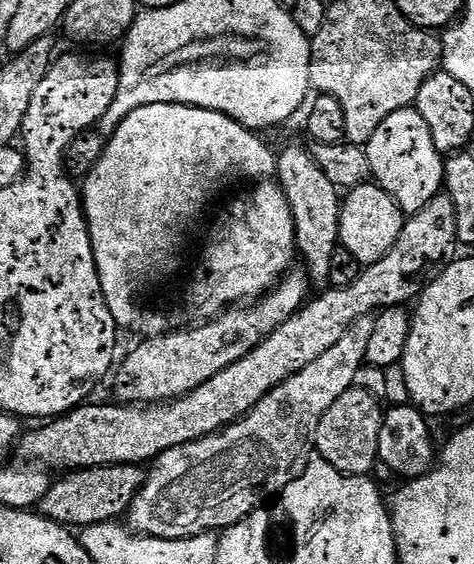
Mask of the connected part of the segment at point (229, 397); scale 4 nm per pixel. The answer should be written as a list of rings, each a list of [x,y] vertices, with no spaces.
[[[441,193],[435,195],[419,213],[411,216],[405,222],[402,233],[398,233],[398,241],[394,241],[394,245],[390,249],[390,253],[386,253],[386,257],[382,257],[382,261],[377,263],[367,264],[361,270],[358,281],[354,281],[354,285],[346,285],[345,287],[337,287],[335,289],[325,290],[323,293],[315,299],[315,297],[309,298],[305,302],[304,306],[297,311],[294,317],[290,317],[290,321],[286,321],[279,327],[275,333],[268,339],[264,339],[256,348],[248,354],[246,357],[242,357],[242,361],[238,361],[234,365],[230,365],[230,369],[222,369],[222,373],[218,373],[218,377],[210,377],[210,381],[206,381],[206,385],[198,385],[198,389],[194,389],[188,395],[183,395],[181,399],[173,399],[167,403],[149,403],[147,405],[117,405],[115,402],[109,401],[109,403],[92,403],[87,405],[81,405],[75,407],[74,410],[69,411],[67,415],[61,415],[51,421],[45,422],[37,431],[21,434],[18,440],[18,455],[20,451],[21,460],[27,461],[32,465],[43,465],[45,468],[53,469],[52,467],[64,467],[63,469],[79,469],[81,467],[109,467],[110,465],[126,465],[131,463],[133,465],[148,465],[152,460],[157,459],[162,453],[166,453],[170,449],[174,449],[178,445],[186,445],[187,443],[193,443],[199,439],[204,439],[207,435],[213,435],[216,431],[221,431],[224,427],[229,427],[232,423],[237,423],[243,415],[247,415],[251,411],[254,405],[258,405],[258,401],[262,401],[262,397],[266,397],[269,393],[277,387],[280,383],[285,383],[291,375],[296,375],[302,369],[306,369],[306,365],[310,365],[310,361],[318,361],[318,357],[322,357],[322,353],[326,353],[326,349],[334,349],[334,345],[338,345],[339,339],[342,337],[342,333],[346,333],[346,329],[350,329],[350,325],[354,325],[354,321],[358,321],[362,317],[371,315],[373,313],[379,313],[384,310],[385,307],[404,307],[411,304],[413,301],[419,300],[420,295],[424,291],[424,288],[431,285],[437,277],[448,268],[449,263],[453,262],[457,258],[458,252],[458,240],[456,237],[456,210],[452,204],[451,199],[447,194]]]

